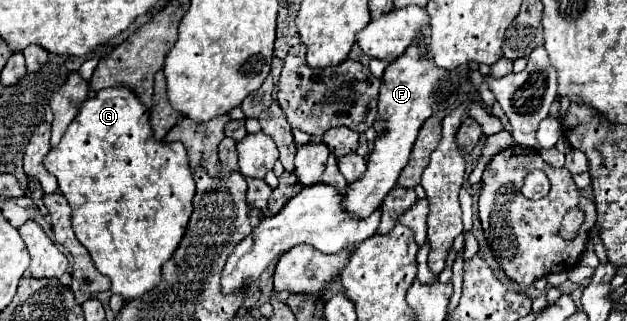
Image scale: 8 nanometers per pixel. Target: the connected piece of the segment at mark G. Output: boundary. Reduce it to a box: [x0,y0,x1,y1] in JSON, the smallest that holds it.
[43,87,195,299]

